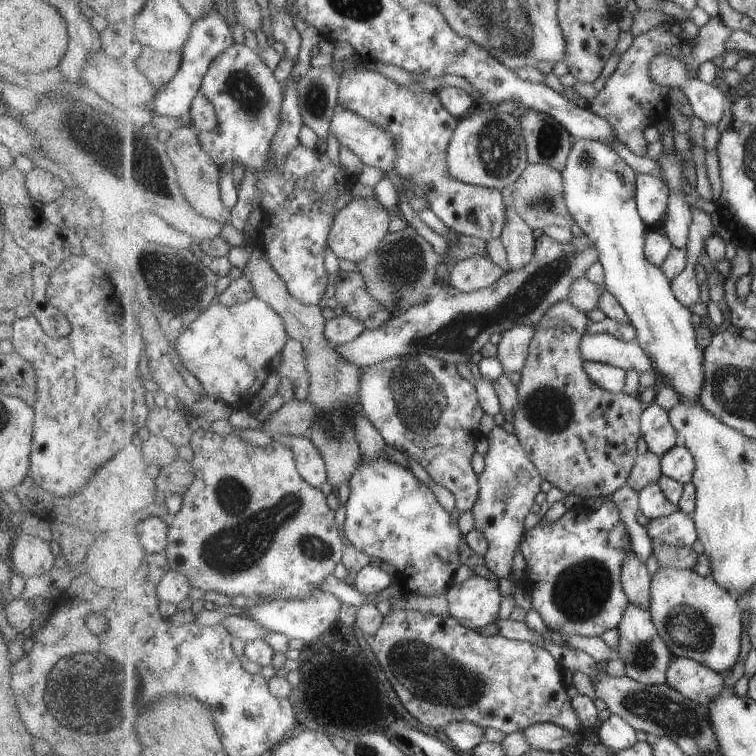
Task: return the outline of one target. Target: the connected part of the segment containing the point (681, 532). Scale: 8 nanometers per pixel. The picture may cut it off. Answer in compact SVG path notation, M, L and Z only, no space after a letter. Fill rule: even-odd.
M681 510L667 517L650 520L646 528L652 543L657 541L687 547L693 546L700 538L695 520Z

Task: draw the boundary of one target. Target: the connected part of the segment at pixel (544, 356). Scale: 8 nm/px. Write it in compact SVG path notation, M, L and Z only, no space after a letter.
M569 299L561 300L561 302L557 302L555 306L551 306L551 308L547 310L547 314L537 323L537 328L535 328L537 334L535 334L535 338L533 338L533 342L531 342L530 353L525 368L523 368L521 372L521 378L518 384L519 402L515 404L517 408L515 408L512 413L514 418L514 431L519 437L521 444L523 444L523 448L525 448L525 452L529 455L531 462L539 469L543 478L553 487L560 488L565 496L573 494L580 497L583 502L589 498L612 496L614 492L628 485L630 473L634 469L636 459L639 456L639 452L637 452L637 438L642 436L640 419L648 406L643 404L640 398L636 397L635 394L611 393L591 380L590 375L586 372L586 360L581 358L581 342L583 342L583 336L587 334L590 328L590 323L588 313L581 312L575 304L569 302Z

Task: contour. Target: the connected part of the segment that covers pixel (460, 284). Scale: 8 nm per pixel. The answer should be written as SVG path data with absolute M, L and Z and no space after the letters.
M468 256L457 262L450 272L450 282L459 292L475 292L495 284L505 270L495 264L491 257Z

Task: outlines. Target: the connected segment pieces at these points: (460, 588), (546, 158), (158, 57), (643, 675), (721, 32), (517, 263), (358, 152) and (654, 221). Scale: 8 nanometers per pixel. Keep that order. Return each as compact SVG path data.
M472 575L449 591L449 613L471 630L496 623L501 612L499 580Z
M527 109L518 117L528 146L530 164L549 164L563 172L571 152L572 134L551 114Z
M139 47L134 61L137 68L151 80L157 90L168 85L179 72L183 62L182 51L163 52L155 48Z
M630 605L619 624L618 630L621 634L621 641L616 655L625 660L627 675L647 687L666 685L668 682L668 669L674 656L665 640L659 635L652 613Z
M711 17L709 22L700 28L694 39L687 66L691 72L697 72L699 66L708 60L720 60L725 49L725 42L733 30L727 28L720 17Z
M507 202L507 224L503 228L501 239L506 250L510 270L525 268L535 256L536 243L533 227L529 226L512 202Z
M341 108L337 109L331 120L331 134L335 136L339 146L347 148L355 154L364 165L373 166L380 170L394 170L399 161L397 156L397 136L387 130L385 126L375 124L373 120L367 120L355 112Z
M638 173L637 204L639 214L649 228L661 228L667 216L670 188L662 178Z

